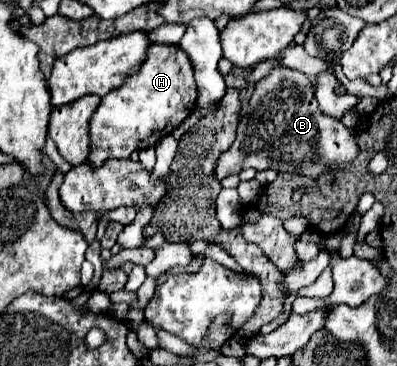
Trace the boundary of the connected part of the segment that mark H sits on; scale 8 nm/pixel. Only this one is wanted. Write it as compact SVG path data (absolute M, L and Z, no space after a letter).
M151 44L141 70L101 98L91 118L91 164L101 166L109 158L129 158L133 150L155 146L193 112L197 96L193 66L183 48Z

